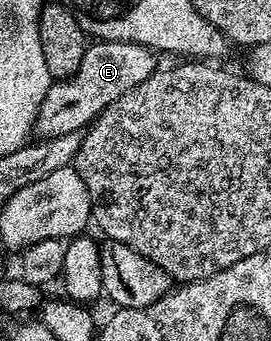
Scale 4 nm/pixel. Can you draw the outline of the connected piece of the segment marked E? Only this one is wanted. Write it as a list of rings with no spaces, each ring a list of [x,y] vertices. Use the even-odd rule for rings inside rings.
[[[92,41],[81,60],[81,68],[77,68],[75,75],[52,81],[45,92],[41,108],[35,117],[34,133],[43,140],[62,134],[79,134],[98,118],[101,111],[109,108],[109,104],[147,79],[157,69],[155,58],[156,51],[136,42]]]

